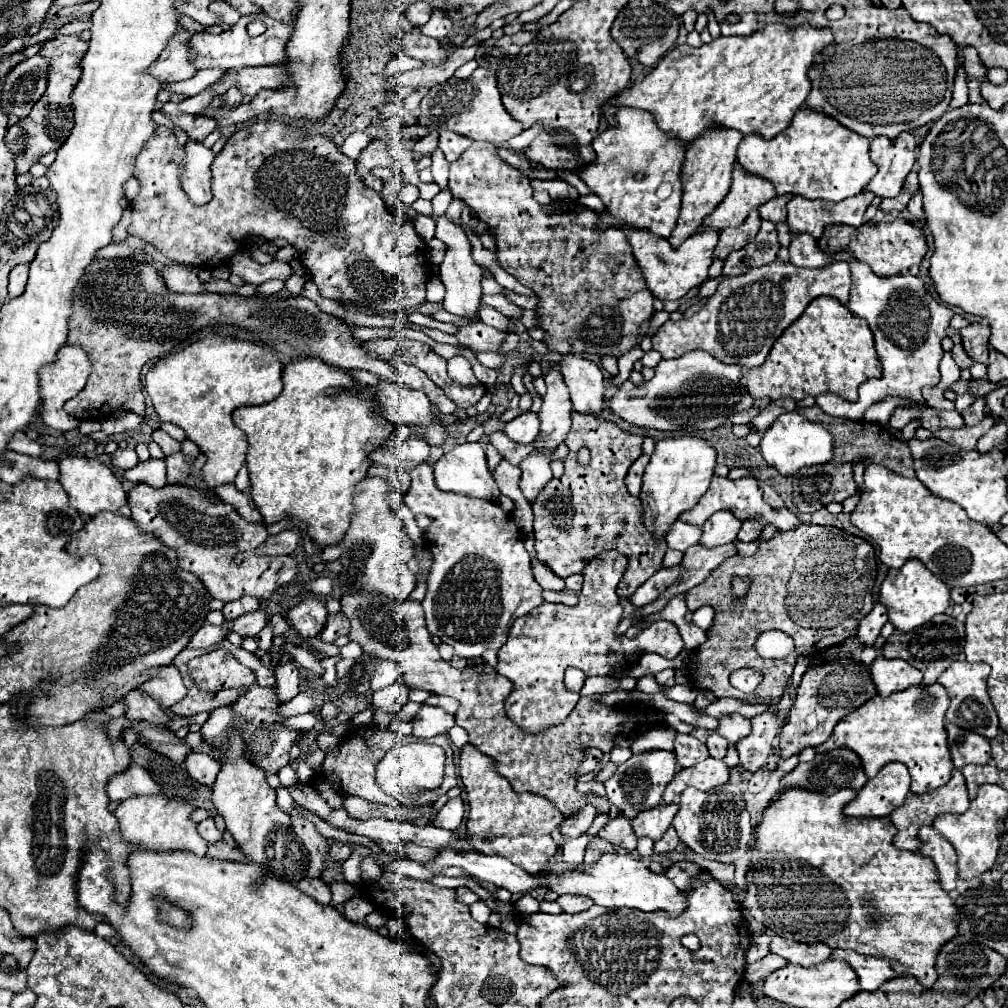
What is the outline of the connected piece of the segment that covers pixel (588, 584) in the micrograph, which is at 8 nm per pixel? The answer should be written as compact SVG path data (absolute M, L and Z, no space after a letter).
M606 551L606 557L596 557L584 567L584 587L578 593L578 605L542 603L536 611L516 619L510 637L498 651L496 671L514 683L514 691L506 699L506 715L524 731L536 733L562 723L580 699L579 693L562 687L562 673L566 667L578 667L590 675L610 675L616 669L630 669L644 653L658 653L674 659L684 641L680 631L670 621L656 621L640 637L628 639L616 635L622 619L622 605L616 587L628 567L626 555Z

